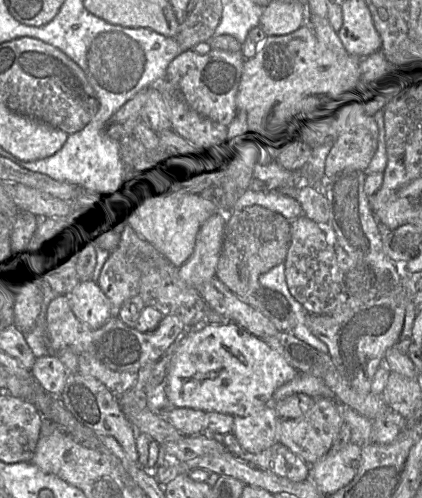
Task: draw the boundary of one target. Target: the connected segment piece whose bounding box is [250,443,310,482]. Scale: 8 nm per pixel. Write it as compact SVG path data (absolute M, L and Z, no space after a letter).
M276 443L256 455L251 455L250 460L258 467L290 481L309 480L310 465L280 443Z

